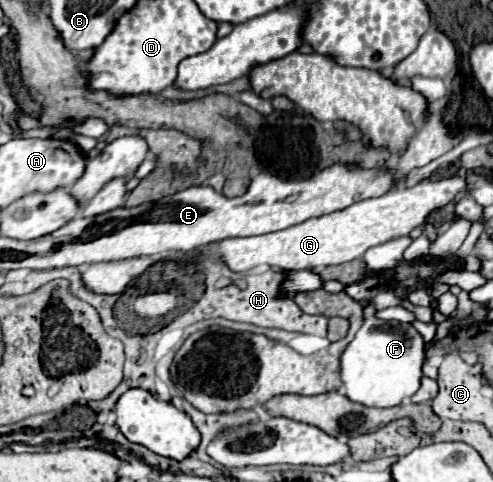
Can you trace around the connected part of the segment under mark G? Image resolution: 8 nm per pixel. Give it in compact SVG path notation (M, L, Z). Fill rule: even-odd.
M460 174L442 180L424 180L412 188L394 188L384 196L356 202L340 212L316 216L292 228L284 228L280 232L250 238L226 238L216 248L212 248L212 254L226 260L226 264L234 272L248 272L260 264L268 264L272 268L288 272L288 270L316 270L330 264L350 262L362 258L364 252L372 246L384 244L400 236L408 236L414 228L424 226L434 210L444 208L464 188L466 176Z

